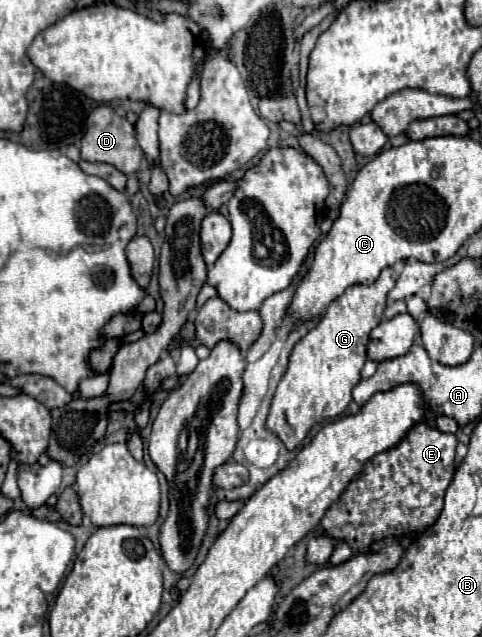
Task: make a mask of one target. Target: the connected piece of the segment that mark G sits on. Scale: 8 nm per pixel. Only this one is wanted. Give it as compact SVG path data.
M392 268L382 270L378 280L370 286L350 286L342 296L338 296L326 308L320 322L302 340L296 342L296 346L290 354L288 370L276 388L276 394L274 394L274 400L270 406L270 414L266 420L266 428L274 436L278 436L288 450L296 450L298 444L302 444L302 440L306 438L306 434L310 432L310 428L314 424L326 420L326 416L340 416L348 408L348 404L352 402L352 388L360 382L360 370L362 370L364 362L368 360L368 356L366 356L368 334L382 320L386 296L392 288L394 288Z

